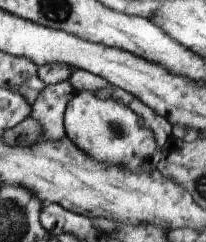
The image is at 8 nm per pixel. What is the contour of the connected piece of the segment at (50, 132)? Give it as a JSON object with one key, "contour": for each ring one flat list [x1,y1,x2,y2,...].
{"contour":[[69,80,47,84,32,105,30,116,42,126,41,140,60,140,66,135,65,112,77,91]]}

